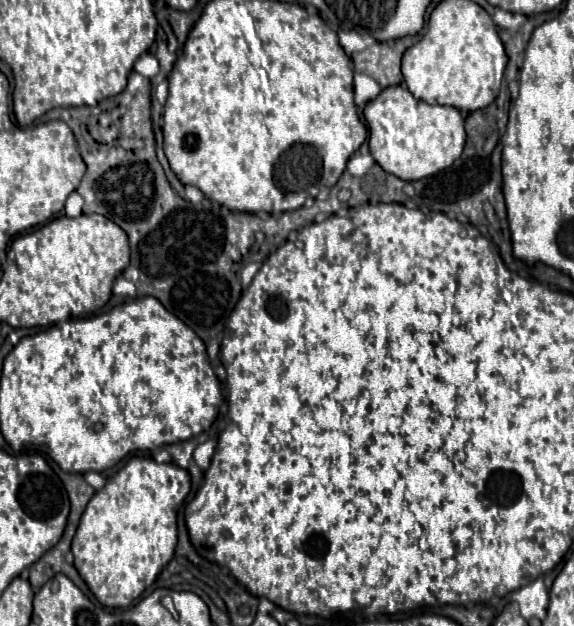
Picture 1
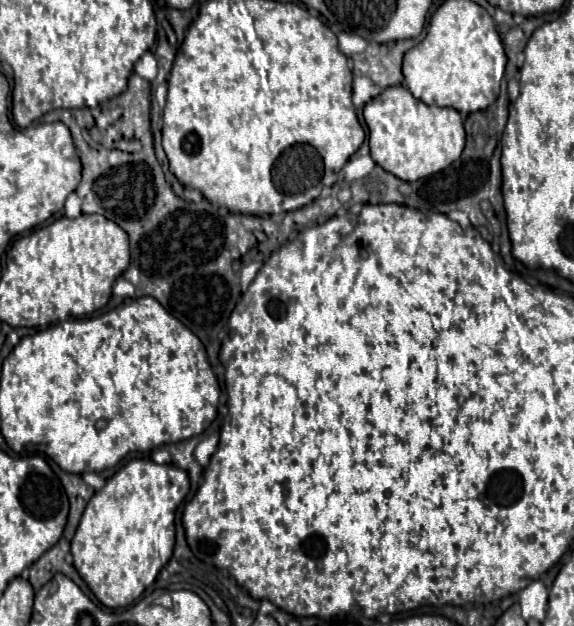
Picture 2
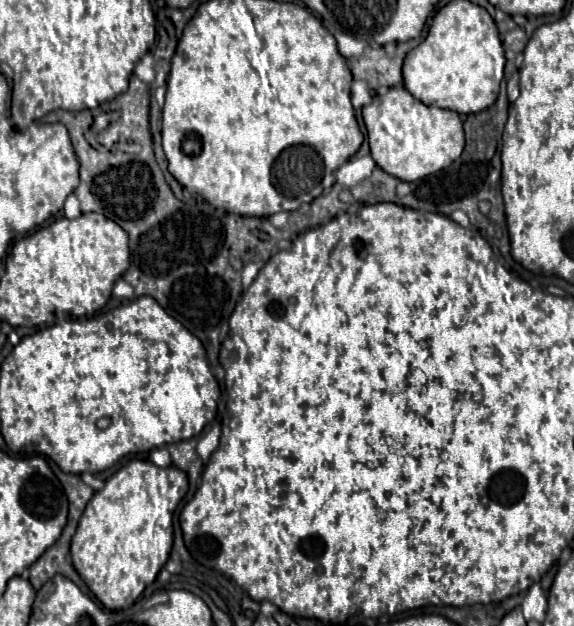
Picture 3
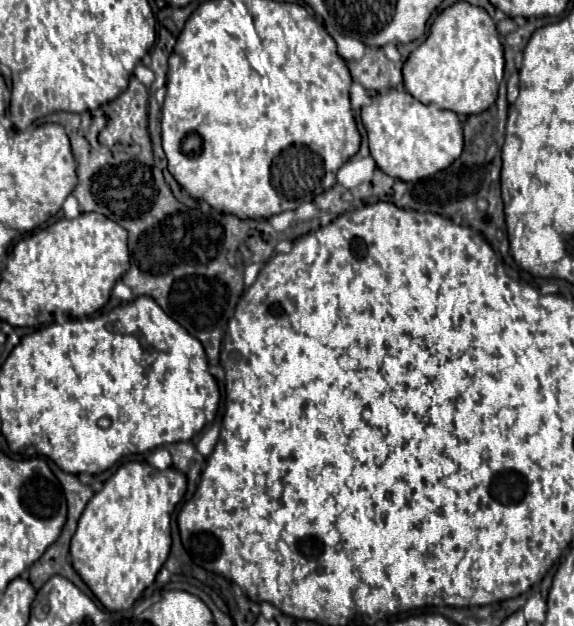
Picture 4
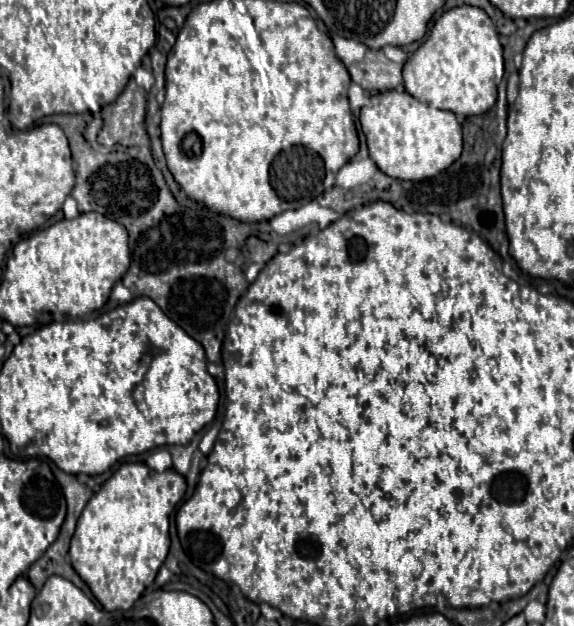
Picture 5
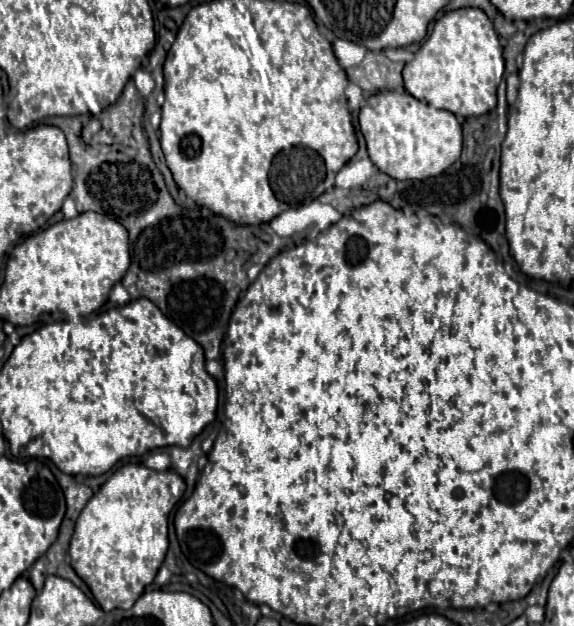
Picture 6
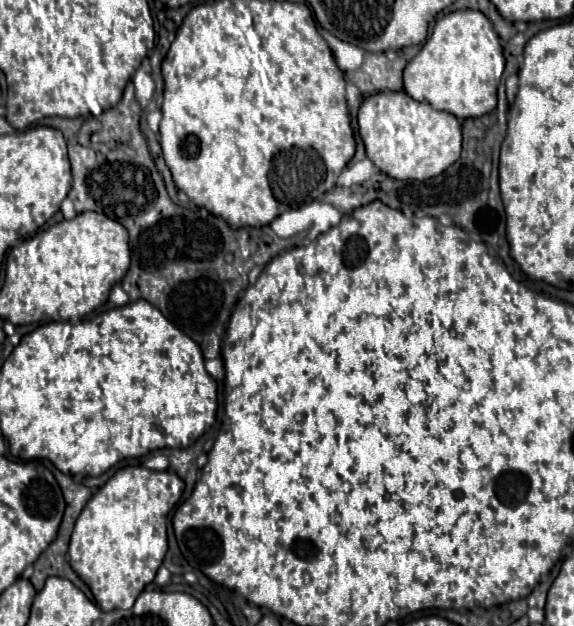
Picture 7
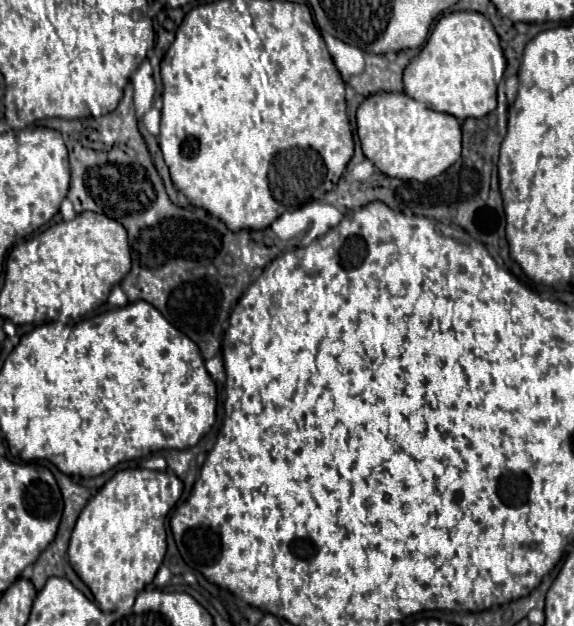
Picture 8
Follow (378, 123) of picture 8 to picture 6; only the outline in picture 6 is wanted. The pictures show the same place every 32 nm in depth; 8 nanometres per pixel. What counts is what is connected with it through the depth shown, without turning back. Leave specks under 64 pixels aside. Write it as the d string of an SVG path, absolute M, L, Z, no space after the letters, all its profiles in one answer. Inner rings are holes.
M390 90L390 92L378 92L368 98L368 104L360 110L360 130L366 138L368 156L370 160L390 178L394 180L424 180L438 176L448 166L452 166L462 152L462 128L460 122L452 112L432 108L426 102L416 100L408 92L402 90Z

